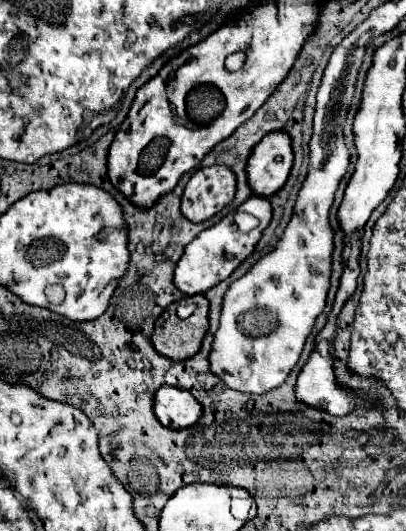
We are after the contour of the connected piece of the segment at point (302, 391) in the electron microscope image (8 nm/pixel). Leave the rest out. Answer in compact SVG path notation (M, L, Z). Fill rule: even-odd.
M310 355L294 385L296 401L330 415L346 415L358 405L358 395L336 385L332 357Z

